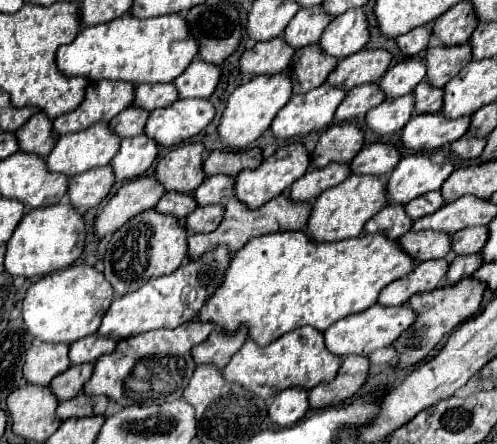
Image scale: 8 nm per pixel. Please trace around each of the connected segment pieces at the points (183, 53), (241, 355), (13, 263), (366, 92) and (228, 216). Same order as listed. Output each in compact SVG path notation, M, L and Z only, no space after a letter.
M175 13L175 15L163 15L163 17L153 17L153 19L135 19L131 15L123 15L113 19L111 23L103 25L93 25L93 27L83 27L77 37L61 45L57 49L57 69L65 77L85 77L91 83L109 79L109 81L129 81L133 85L139 83L171 83L175 77L179 77L185 67L191 63L191 59L197 55L197 43L191 39L185 19Z
M301 327L289 331L267 347L255 347L255 343L245 341L243 347L231 357L229 365L223 369L223 377L229 383L239 383L261 399L269 399L289 387L301 387L309 391L319 383L329 383L331 379L335 379L339 367L341 359L325 349L323 333L315 331L313 327Z
M67 203L43 207L43 211L27 211L15 227L5 251L5 271L13 277L37 277L69 267L83 251L85 223L83 215Z
M377 83L371 85L359 85L355 89L351 89L345 99L341 101L341 105L335 111L335 123L347 123L353 119L361 119L365 117L365 113L373 107L377 107L379 103L383 103L385 95L383 91L379 91Z
M279 195L275 199L271 199L269 203L265 203L259 209L247 209L241 203L237 203L235 197L229 199L229 203L225 205L225 215L223 221L219 223L219 227L213 233L197 233L197 235L189 235L187 239L187 257L189 259L199 259L201 255L215 251L219 245L227 245L229 251L239 251L245 243L251 241L251 237L261 237L267 233L281 233L281 231L303 231L307 217L311 211L311 203L291 203L285 195Z

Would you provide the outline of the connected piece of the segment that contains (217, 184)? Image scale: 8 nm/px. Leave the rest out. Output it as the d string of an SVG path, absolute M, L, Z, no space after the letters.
M213 175L207 177L195 191L193 197L197 201L197 205L217 205L221 201L223 195L233 193L233 177L225 177L225 175Z

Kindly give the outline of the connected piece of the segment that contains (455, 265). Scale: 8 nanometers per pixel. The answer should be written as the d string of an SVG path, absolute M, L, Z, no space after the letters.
M455 255L449 263L447 275L445 275L445 283L455 285L461 279L467 279L473 275L473 271L477 271L481 267L481 255Z

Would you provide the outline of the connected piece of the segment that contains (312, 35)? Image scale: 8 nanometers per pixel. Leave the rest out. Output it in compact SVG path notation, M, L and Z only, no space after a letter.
M319 5L301 9L285 27L283 39L293 49L313 45L319 41L319 35L323 33L323 27L327 27L327 21L331 21L331 15L327 15Z

